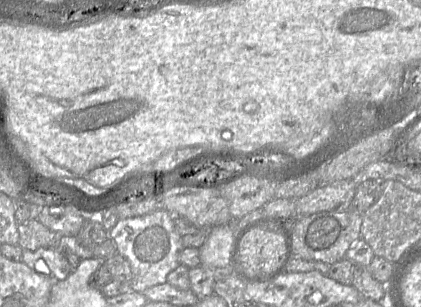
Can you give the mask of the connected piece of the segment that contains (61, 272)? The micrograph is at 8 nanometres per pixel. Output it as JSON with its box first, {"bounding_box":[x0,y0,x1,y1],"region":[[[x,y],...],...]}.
{"bounding_box":[21,248,73,279],"region":[[[38,248],[35,251],[23,249],[21,261],[37,273],[66,279],[73,271],[66,257],[57,248]]]}

